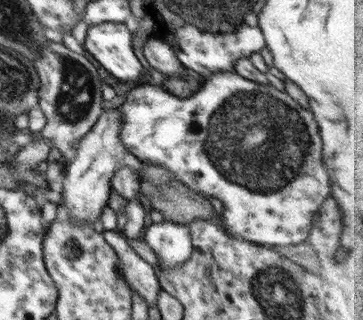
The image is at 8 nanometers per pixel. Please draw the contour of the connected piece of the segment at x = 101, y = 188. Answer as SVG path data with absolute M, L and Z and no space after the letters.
M121 107L103 110L97 123L81 138L79 148L75 150L75 157L64 166L65 179L63 180L64 204L59 207L62 217L71 218L79 224L93 225L101 219L103 207L108 205L112 190L111 179L119 167L129 167L137 173L143 169L143 162L131 154L125 144L121 142L121 125L123 113Z

